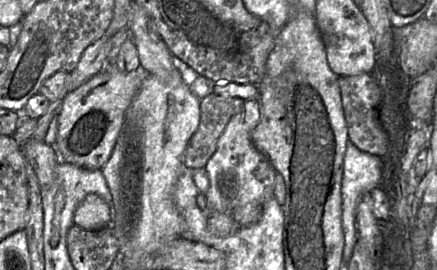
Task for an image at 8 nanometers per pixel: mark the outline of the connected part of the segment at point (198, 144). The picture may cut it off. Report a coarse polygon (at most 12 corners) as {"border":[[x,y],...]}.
{"border":[[241,98],[201,99],[200,122],[182,156],[206,166]]}

